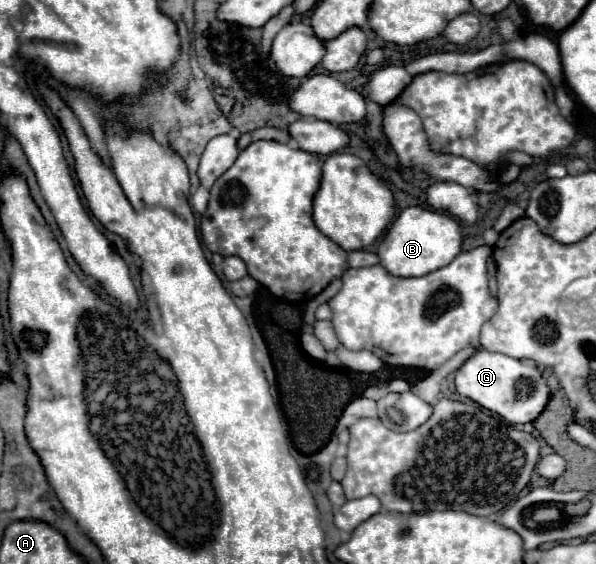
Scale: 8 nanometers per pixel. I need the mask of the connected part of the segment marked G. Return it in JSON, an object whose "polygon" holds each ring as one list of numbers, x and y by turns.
{"polygon":[[478,350,474,352,458,370,456,370,456,392,480,404,482,408,496,412,508,424,526,424,534,422,548,404,550,388,542,374,542,366,524,362,502,352]]}

